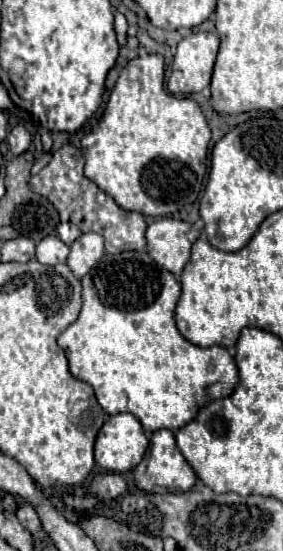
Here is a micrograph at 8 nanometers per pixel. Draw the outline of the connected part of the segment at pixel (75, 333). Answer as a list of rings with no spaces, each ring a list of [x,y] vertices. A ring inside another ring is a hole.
[[[145,251],[105,255],[83,279],[83,309],[79,319],[59,335],[59,345],[69,359],[71,373],[89,383],[105,413],[133,413],[147,431],[175,431],[211,401],[225,399],[239,385],[235,359],[225,347],[199,347],[189,343],[175,325],[175,307],[181,297],[181,283],[173,273],[159,267]]]

